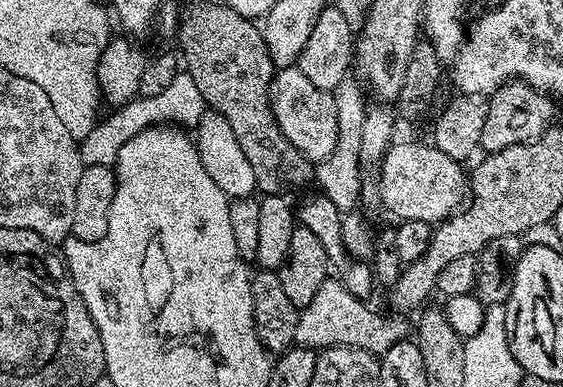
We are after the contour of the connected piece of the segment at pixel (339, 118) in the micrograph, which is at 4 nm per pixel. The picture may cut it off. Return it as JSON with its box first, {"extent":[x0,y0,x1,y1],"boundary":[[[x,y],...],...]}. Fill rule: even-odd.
{"extent":[314,76,367,211],"boundary":[[[351,76],[333,88],[335,102],[337,138],[335,150],[325,160],[320,160],[314,167],[314,183],[320,193],[324,194],[342,211],[352,211],[359,203],[361,196],[361,182],[363,179],[363,165],[361,162],[362,126],[365,121],[367,103],[363,98],[362,85]]]}

